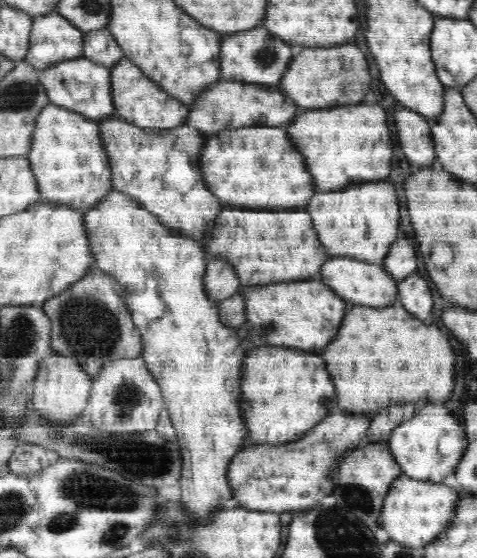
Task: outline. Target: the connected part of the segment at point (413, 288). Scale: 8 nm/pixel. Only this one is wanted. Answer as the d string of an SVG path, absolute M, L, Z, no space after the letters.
M417 270L409 274L398 286L398 298L402 307L418 312L418 316L426 320L434 308L433 291L430 286L431 282Z

